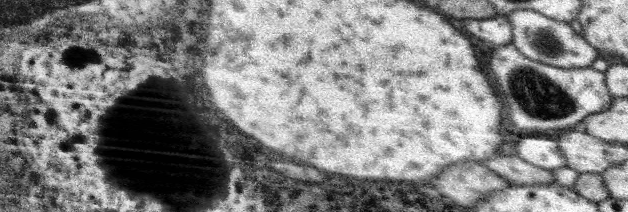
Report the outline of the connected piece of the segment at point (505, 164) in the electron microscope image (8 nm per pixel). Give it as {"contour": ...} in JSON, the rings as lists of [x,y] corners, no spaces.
{"contour":[[[490,156],[482,160],[486,168],[496,172],[500,178],[504,178],[508,184],[552,184],[550,170],[536,168],[532,164],[526,164],[518,156]]]}

